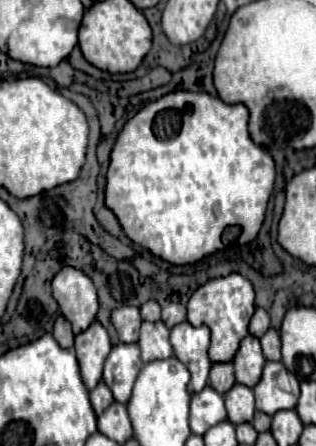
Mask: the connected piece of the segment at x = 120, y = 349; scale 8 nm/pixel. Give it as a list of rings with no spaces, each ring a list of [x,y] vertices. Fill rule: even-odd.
[[[117,344],[113,346],[111,354],[107,356],[105,368],[107,368],[107,386],[111,388],[117,402],[127,404],[131,398],[131,390],[135,384],[135,378],[141,370],[143,362],[139,358],[139,346],[137,344]]]

